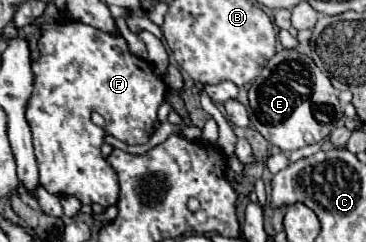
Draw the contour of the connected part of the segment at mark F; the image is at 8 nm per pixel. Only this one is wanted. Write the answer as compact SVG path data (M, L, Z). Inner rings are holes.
M56 22L42 28L38 46L40 60L32 62L34 92L26 110L26 118L34 136L40 184L50 194L70 194L76 196L82 204L96 202L108 208L116 204L120 186L116 172L100 154L104 136L112 134L128 146L148 144L152 136L152 124L156 120L156 110L166 98L166 84L160 76L154 76L154 68L150 68L148 60L142 60L128 50L124 36L118 32L102 32L82 22ZM92 112L98 112L104 118L104 126L96 126L92 122Z

